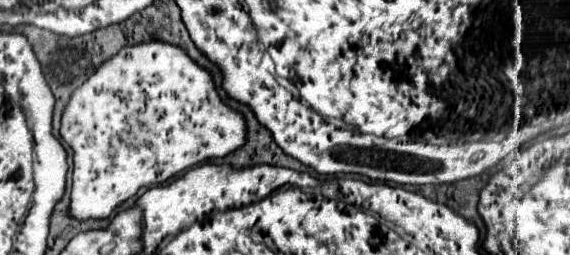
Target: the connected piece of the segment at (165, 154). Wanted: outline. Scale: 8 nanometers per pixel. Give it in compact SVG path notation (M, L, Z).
M151 38L119 50L73 92L63 110L59 134L73 148L73 190L67 216L85 222L109 218L141 188L164 184L201 162L235 152L247 142L247 122L239 110L229 108L219 98L207 68L195 64L177 44Z

